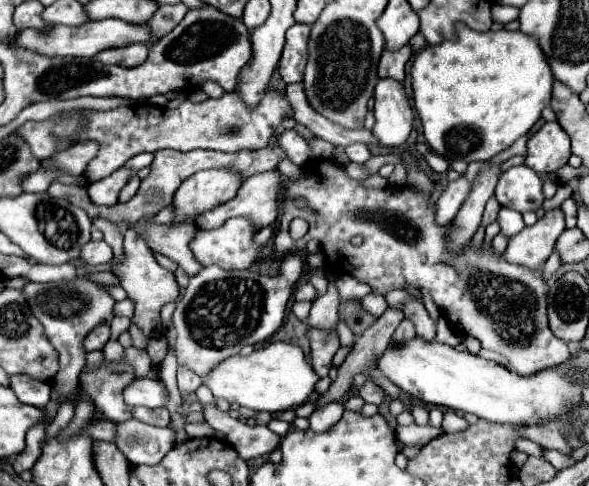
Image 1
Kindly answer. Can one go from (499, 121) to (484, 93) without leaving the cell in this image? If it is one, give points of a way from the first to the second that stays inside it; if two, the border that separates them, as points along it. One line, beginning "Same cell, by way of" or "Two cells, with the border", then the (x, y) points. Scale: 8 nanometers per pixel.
Same cell, by way of (497, 121)

